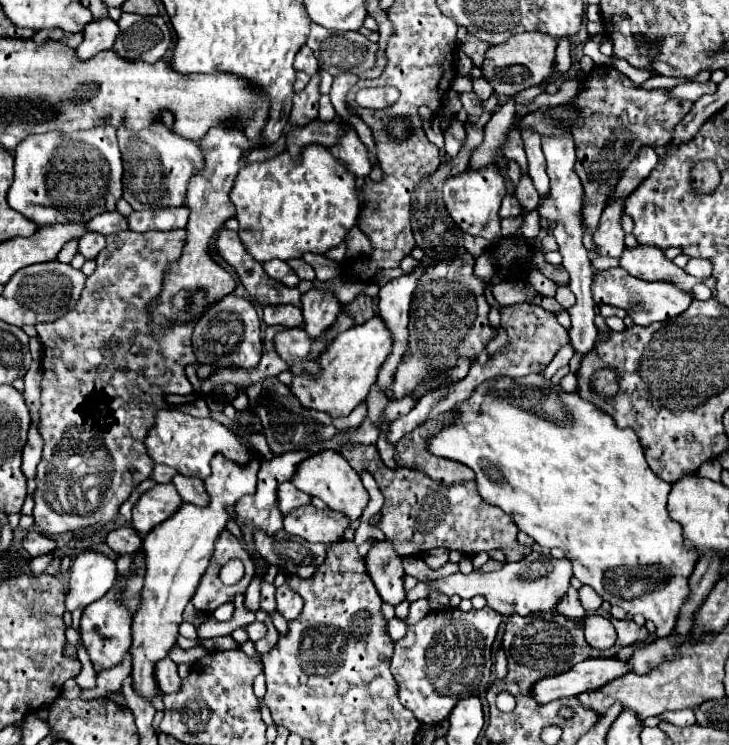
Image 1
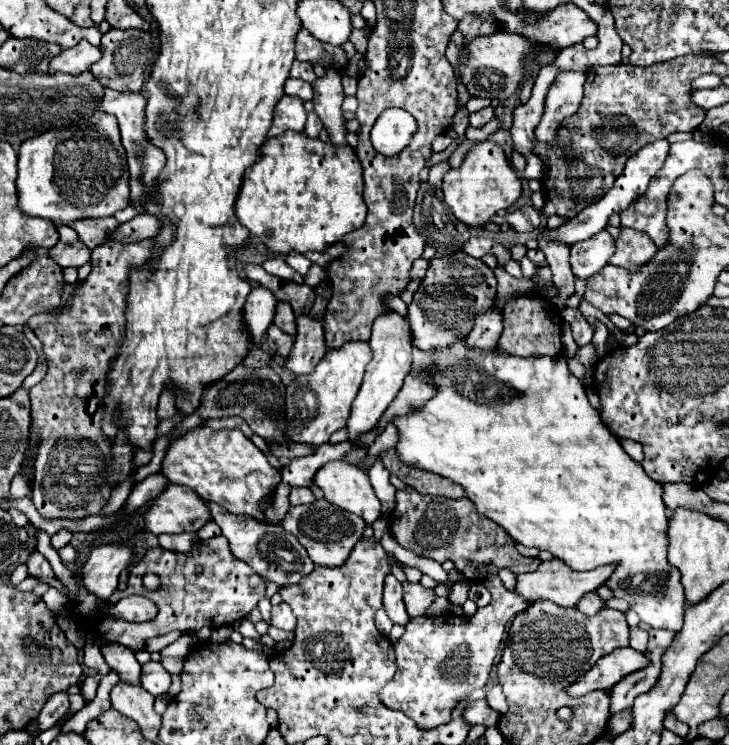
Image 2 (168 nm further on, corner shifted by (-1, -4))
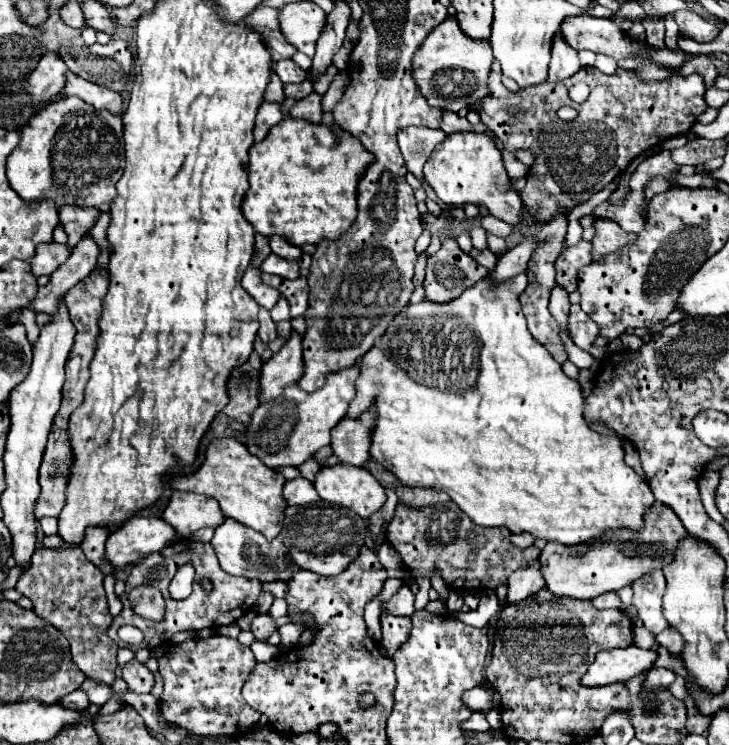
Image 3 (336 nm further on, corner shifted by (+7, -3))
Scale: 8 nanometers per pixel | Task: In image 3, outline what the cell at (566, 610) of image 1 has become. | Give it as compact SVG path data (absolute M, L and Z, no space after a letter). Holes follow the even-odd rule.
M609 591L605 595L599 595L597 599L593 599L593 605L597 609L621 609L621 599L617 593Z

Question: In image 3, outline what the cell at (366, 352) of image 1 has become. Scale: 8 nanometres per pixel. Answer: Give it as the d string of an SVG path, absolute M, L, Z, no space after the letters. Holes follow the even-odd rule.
M349 367L327 375L327 385L315 393L299 391L297 387L287 387L275 401L257 407L251 415L251 423L245 431L245 447L249 453L257 455L267 467L297 467L311 459L321 447L329 445L331 429L339 425L345 417L351 399L355 397L355 379L359 375L357 367Z

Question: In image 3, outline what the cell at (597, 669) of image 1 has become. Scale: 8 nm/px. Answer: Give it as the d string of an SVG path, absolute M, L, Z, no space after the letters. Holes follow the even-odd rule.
M625 647L597 653L595 661L589 665L589 671L583 675L583 685L609 685L615 681L629 681L631 677L643 675L653 669L657 651L641 647Z

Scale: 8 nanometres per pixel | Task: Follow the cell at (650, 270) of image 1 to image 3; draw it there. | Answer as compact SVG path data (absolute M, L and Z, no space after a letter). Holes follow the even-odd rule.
M597 219L595 221L595 237L591 239L593 261L599 261L603 255L613 253L633 241L635 241L635 235L621 231L621 227L617 227L617 223L613 223L609 219Z

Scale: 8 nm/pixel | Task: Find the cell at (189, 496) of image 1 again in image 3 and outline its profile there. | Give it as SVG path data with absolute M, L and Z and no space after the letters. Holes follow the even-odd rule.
M227 519L223 525L219 525L215 529L211 545L213 545L215 553L217 553L221 569L227 571L229 575L247 577L247 579L259 579L261 583L267 583L267 581L287 581L297 571L295 563L289 559L287 547L281 541L273 539L271 543L267 543L267 539L261 533L257 533L251 527L245 527L245 525L237 523L237 521L233 521L233 519ZM269 559L285 561L285 571L277 571L273 565L267 563Z

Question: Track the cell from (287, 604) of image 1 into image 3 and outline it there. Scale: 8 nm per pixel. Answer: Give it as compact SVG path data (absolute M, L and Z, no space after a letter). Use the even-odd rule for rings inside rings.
M259 613L259 615L255 615L255 619L251 621L251 631L253 631L253 637L255 637L255 641L267 641L269 639L269 635L275 631L275 619L271 617L271 615L263 615L263 613Z

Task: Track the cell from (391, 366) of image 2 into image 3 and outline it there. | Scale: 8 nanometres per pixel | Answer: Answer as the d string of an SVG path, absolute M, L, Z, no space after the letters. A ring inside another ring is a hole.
M373 413L361 415L361 419L345 417L331 431L331 447L333 455L343 465L365 465L369 461L369 445L371 445L371 427Z

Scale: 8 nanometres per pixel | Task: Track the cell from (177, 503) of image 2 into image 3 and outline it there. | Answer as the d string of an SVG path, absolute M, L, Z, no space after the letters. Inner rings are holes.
M173 491L171 501L163 511L161 519L171 523L181 535L189 537L197 529L219 527L227 517L221 511L219 503L209 495Z

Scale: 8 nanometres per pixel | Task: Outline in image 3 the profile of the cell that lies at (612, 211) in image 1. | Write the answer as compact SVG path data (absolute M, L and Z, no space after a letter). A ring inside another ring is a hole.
M579 241L577 245L567 247L555 261L557 285L561 285L567 293L573 293L577 289L579 269L589 263L591 263L591 243L589 241Z

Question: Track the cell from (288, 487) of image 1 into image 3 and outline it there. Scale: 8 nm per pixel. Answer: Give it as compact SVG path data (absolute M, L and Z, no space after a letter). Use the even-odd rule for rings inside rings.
M297 477L297 479L291 479L285 483L283 487L283 495L287 499L289 505L303 505L303 503L315 503L319 501L321 497L317 495L313 483L305 477Z

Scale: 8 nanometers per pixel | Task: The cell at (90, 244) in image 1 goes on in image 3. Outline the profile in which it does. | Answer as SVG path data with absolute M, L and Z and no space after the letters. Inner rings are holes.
M55 241L37 245L35 257L31 259L31 271L35 277L51 275L59 265L63 265L67 261L69 255L71 255L71 249L67 245L55 243Z

